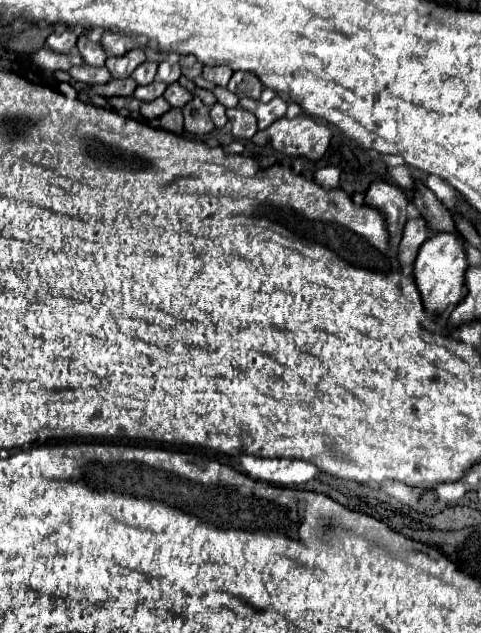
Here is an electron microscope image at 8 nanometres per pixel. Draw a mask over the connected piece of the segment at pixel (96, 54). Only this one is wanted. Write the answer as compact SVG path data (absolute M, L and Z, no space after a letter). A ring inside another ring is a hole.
M81 35L81 37L79 37L77 49L79 49L79 53L81 53L81 57L85 59L87 65L91 65L91 67L103 67L103 65L105 65L107 55L105 55L103 47L101 47L99 43L89 41L87 35Z

